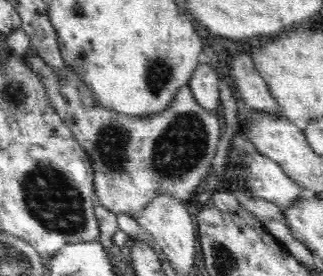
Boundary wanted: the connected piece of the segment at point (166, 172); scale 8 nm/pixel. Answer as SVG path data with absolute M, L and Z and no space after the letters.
M24 55L22 63L39 79L54 111L69 127L78 145L89 155L94 170L94 201L111 215L119 217L125 214L137 220L141 218L141 212L159 198L169 197L187 202L202 189L217 154L216 146L219 146L223 133L223 117L220 110L214 111L201 105L189 85L177 87L167 106L161 110L139 116L102 103L85 78L67 61L63 60L61 68L55 68L39 55Z

